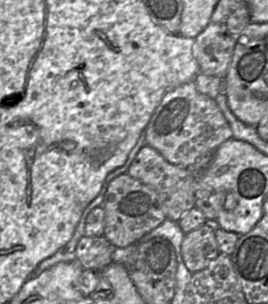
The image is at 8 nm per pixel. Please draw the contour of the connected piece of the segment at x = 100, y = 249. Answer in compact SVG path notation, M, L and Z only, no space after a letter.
M82 236L76 246L76 262L86 270L101 272L112 261L116 247L105 236Z

